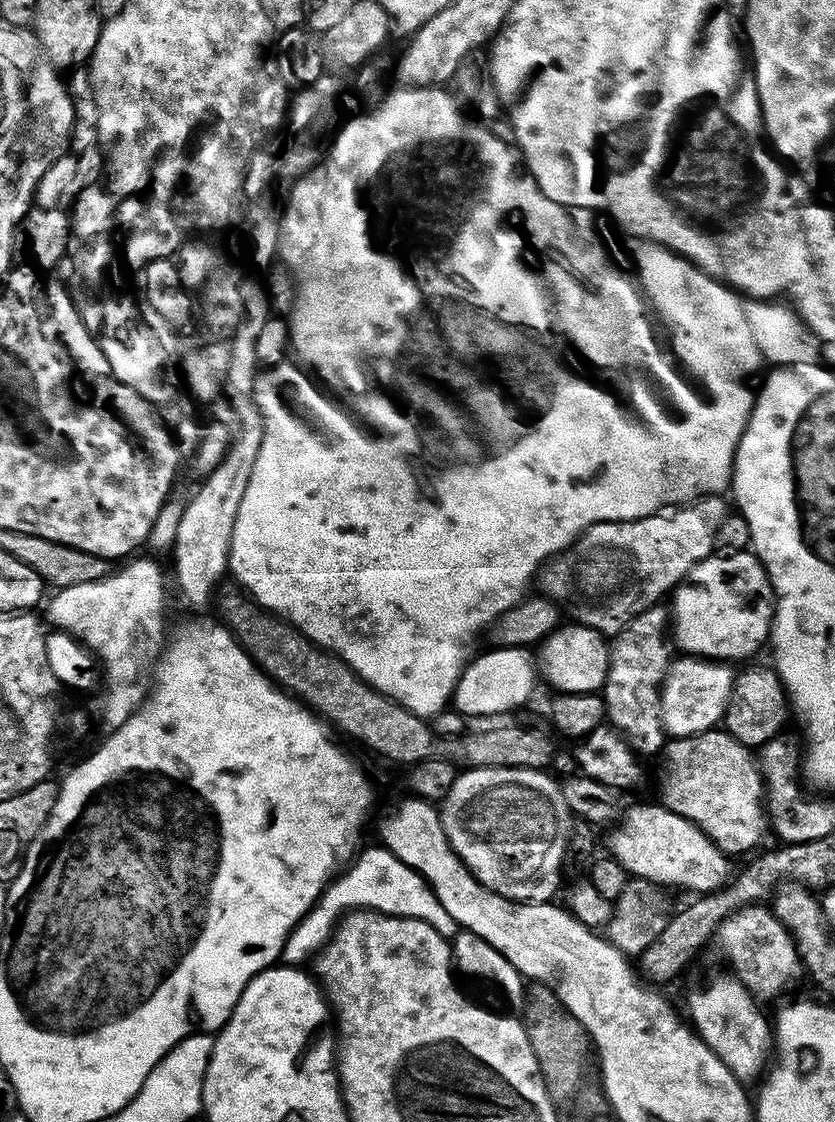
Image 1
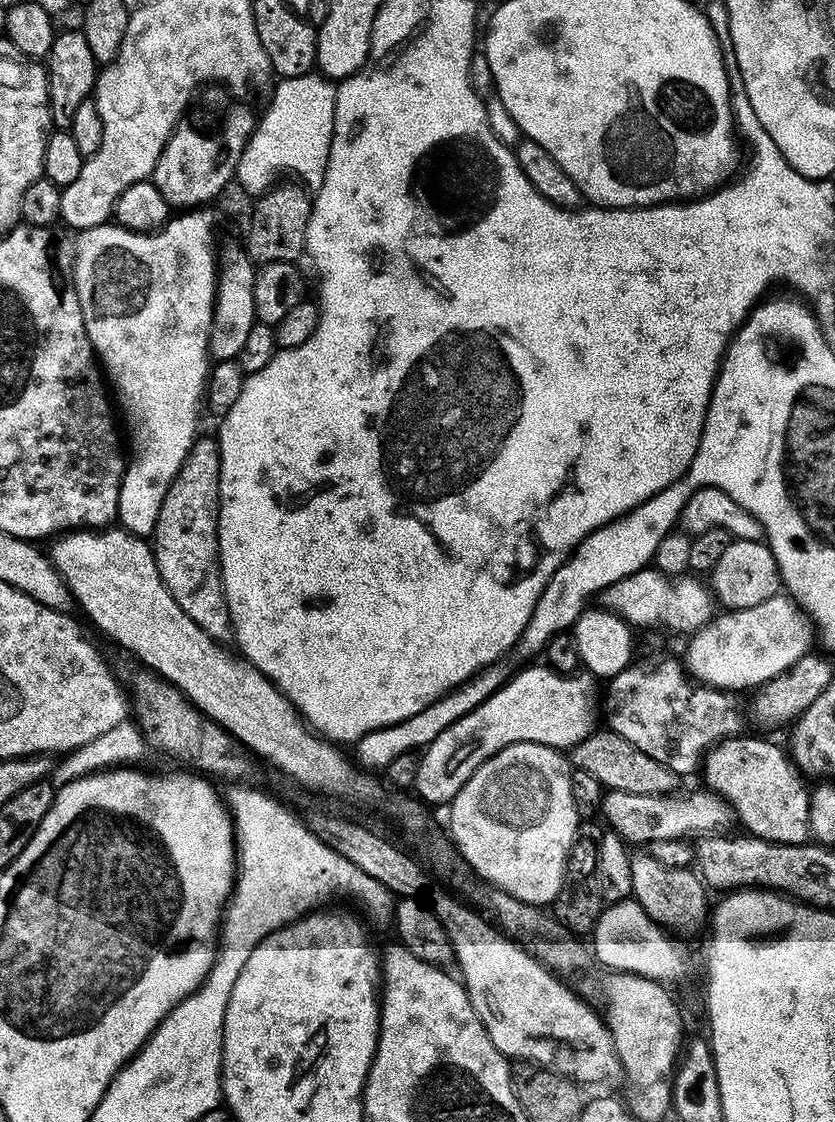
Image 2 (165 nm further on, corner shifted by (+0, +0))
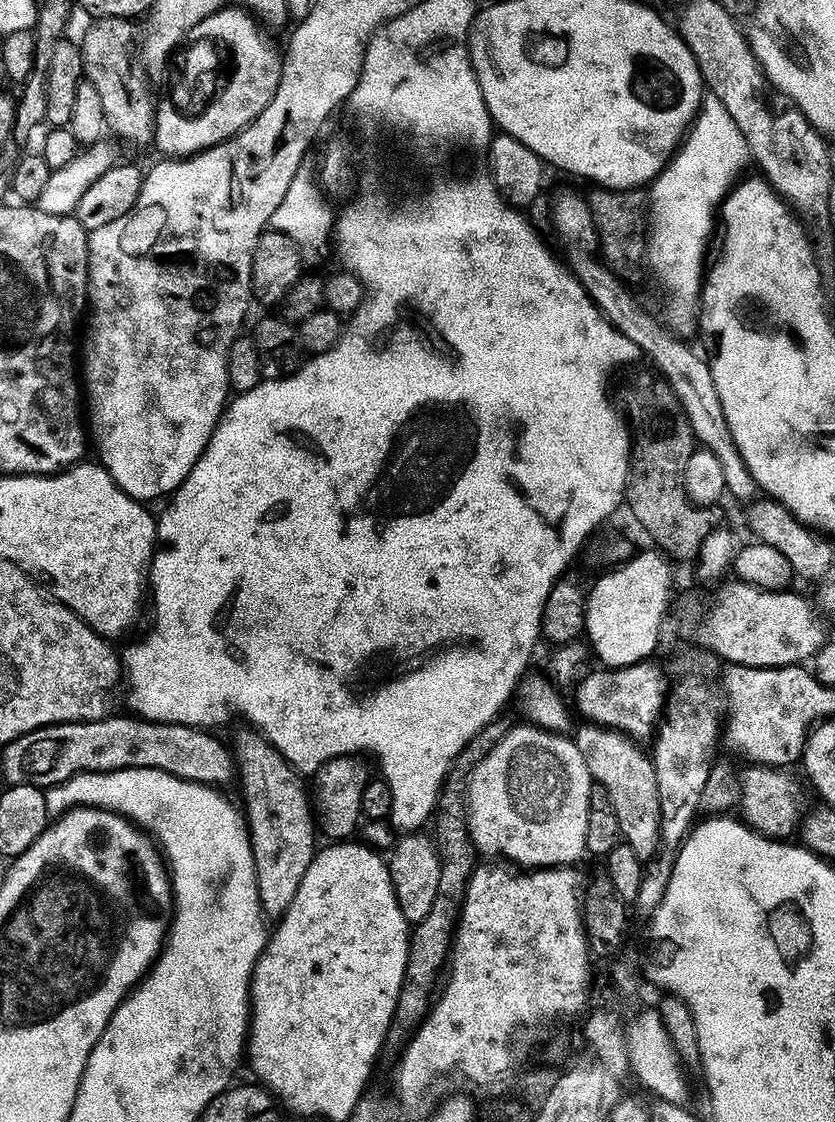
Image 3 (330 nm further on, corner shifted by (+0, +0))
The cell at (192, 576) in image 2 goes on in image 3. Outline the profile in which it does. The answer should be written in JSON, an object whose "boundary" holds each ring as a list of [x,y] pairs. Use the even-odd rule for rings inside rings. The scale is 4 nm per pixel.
{"boundary":[[[247,731],[236,736],[235,769],[238,771],[238,783],[244,790],[242,808],[246,813],[248,834],[252,837],[260,911],[265,917],[279,918],[290,902],[294,902],[294,894],[298,894],[298,886],[302,886],[302,874],[306,874],[318,851],[318,824],[314,819],[305,777],[286,758],[282,758],[278,749],[259,731]]]}

